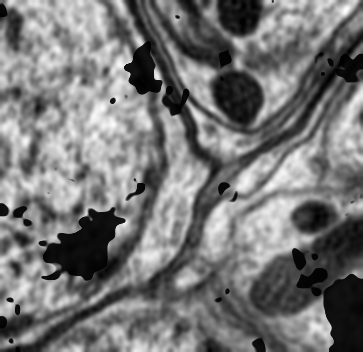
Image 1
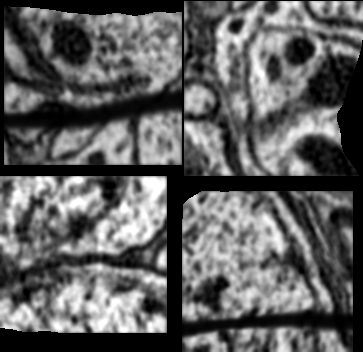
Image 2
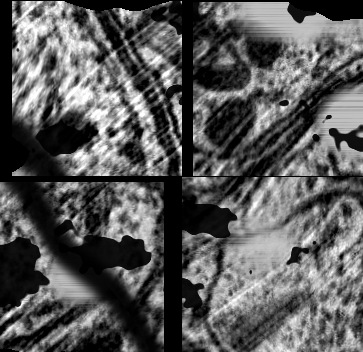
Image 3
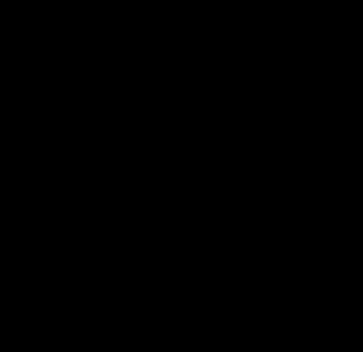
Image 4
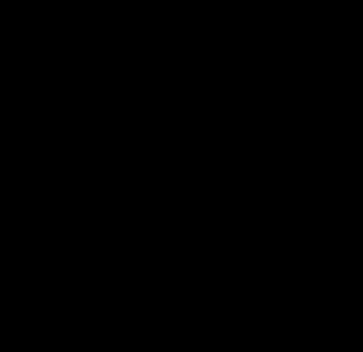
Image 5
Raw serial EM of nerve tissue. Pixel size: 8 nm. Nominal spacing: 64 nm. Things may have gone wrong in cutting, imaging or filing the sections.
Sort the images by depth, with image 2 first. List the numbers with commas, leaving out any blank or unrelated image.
2, 1, 3

